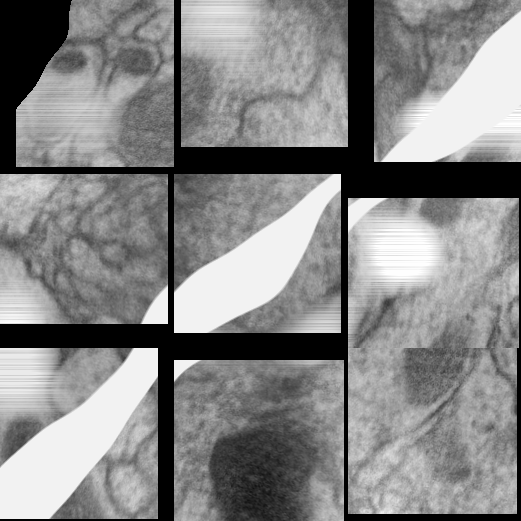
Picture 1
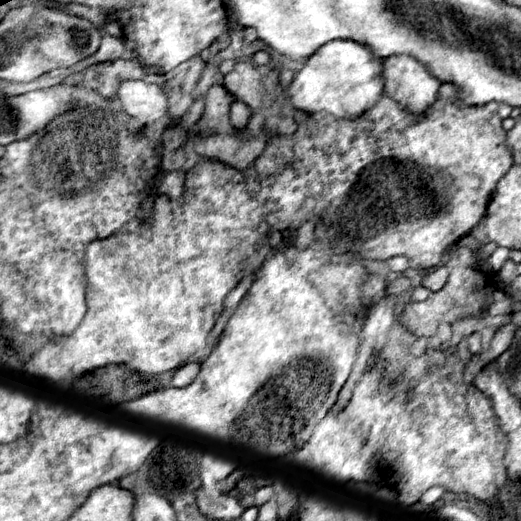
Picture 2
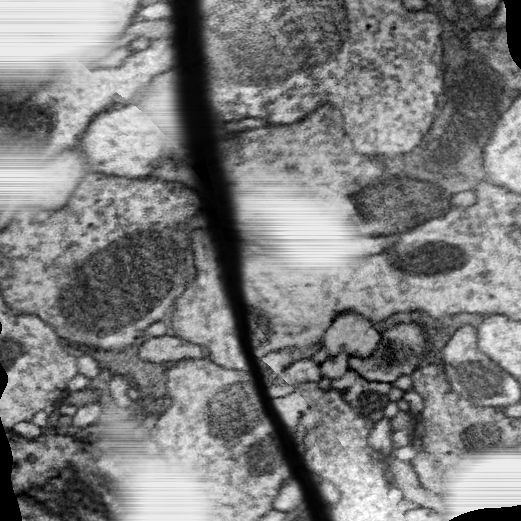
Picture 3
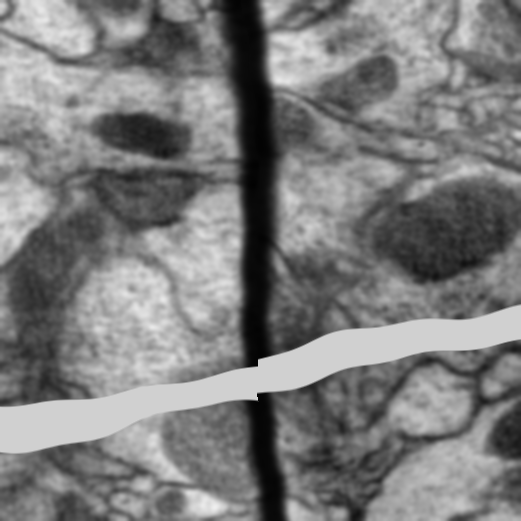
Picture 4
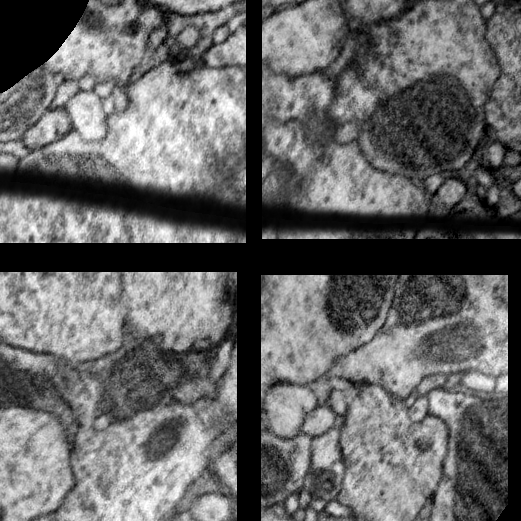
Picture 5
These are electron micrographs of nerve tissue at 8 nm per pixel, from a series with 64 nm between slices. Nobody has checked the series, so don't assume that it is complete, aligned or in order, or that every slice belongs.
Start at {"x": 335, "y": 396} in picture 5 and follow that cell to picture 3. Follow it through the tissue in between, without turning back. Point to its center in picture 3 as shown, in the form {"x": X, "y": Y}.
{"x": 299, "y": 373}

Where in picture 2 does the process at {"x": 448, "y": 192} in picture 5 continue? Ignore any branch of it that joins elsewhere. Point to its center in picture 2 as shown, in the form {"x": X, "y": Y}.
{"x": 379, "y": 322}

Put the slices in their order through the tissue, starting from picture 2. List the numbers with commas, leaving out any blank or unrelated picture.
2, 1, 4, 3, 5

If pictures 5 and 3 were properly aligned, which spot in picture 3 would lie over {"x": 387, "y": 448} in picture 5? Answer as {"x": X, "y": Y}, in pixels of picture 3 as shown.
{"x": 338, "y": 471}

